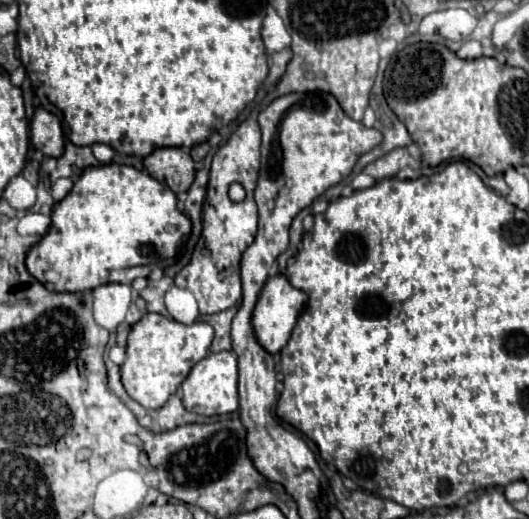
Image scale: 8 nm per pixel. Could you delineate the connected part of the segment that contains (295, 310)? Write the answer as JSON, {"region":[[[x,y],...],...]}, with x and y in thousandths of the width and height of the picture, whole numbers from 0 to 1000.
{"region":[[[518,530],[503,541],[499,557],[491,561],[480,603],[476,603],[476,630],[480,630],[484,653],[491,657],[491,665],[507,680],[522,684],[544,661],[544,649],[560,626],[560,615],[563,615],[563,607],[578,584],[578,576],[582,576],[582,568],[575,561],[552,553],[537,530]]]}

